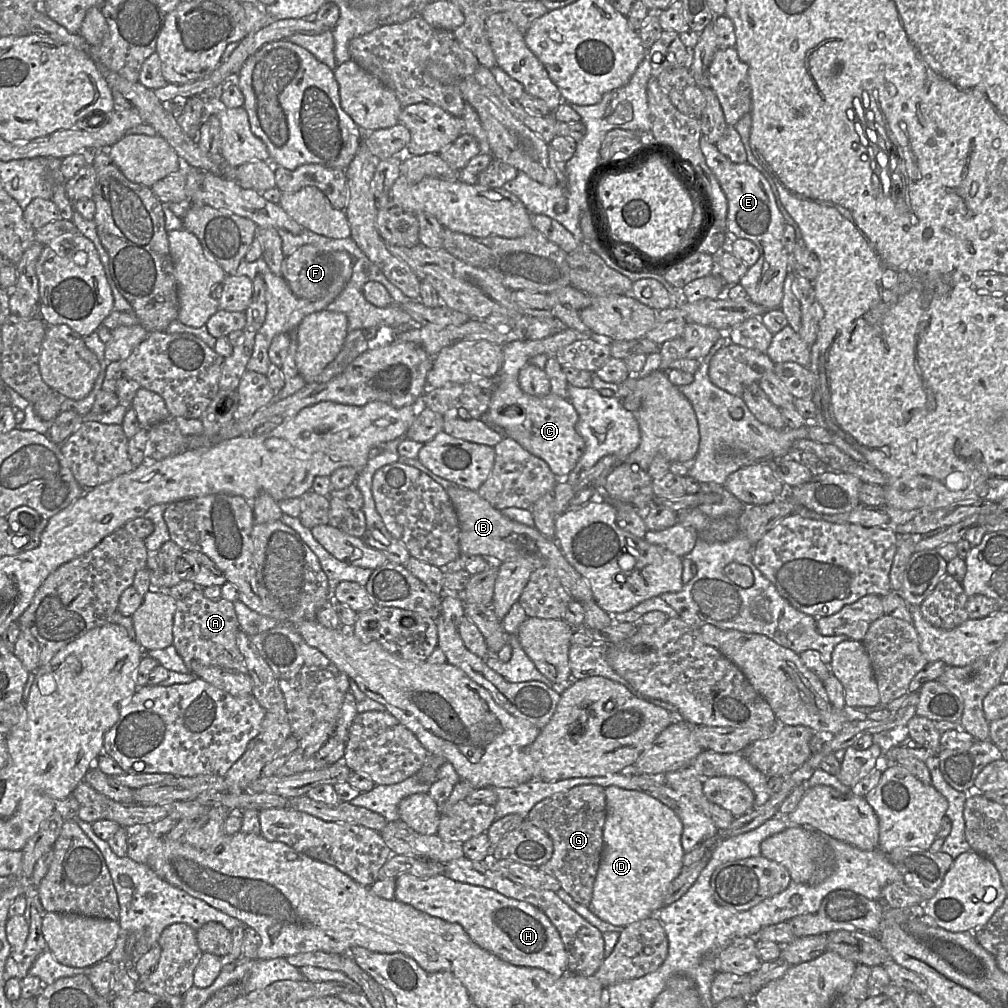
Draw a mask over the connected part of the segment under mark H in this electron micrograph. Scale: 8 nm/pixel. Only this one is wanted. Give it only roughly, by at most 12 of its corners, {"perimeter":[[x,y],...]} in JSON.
{"perimeter":[[441,874],[396,878],[395,899],[460,924],[508,963],[569,973],[541,910]]}

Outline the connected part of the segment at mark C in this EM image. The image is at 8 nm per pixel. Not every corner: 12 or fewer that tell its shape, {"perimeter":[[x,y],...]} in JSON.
{"perimeter":[[565,328],[503,346],[487,412],[559,479],[584,453],[568,399],[522,391],[539,354],[590,334]]}

